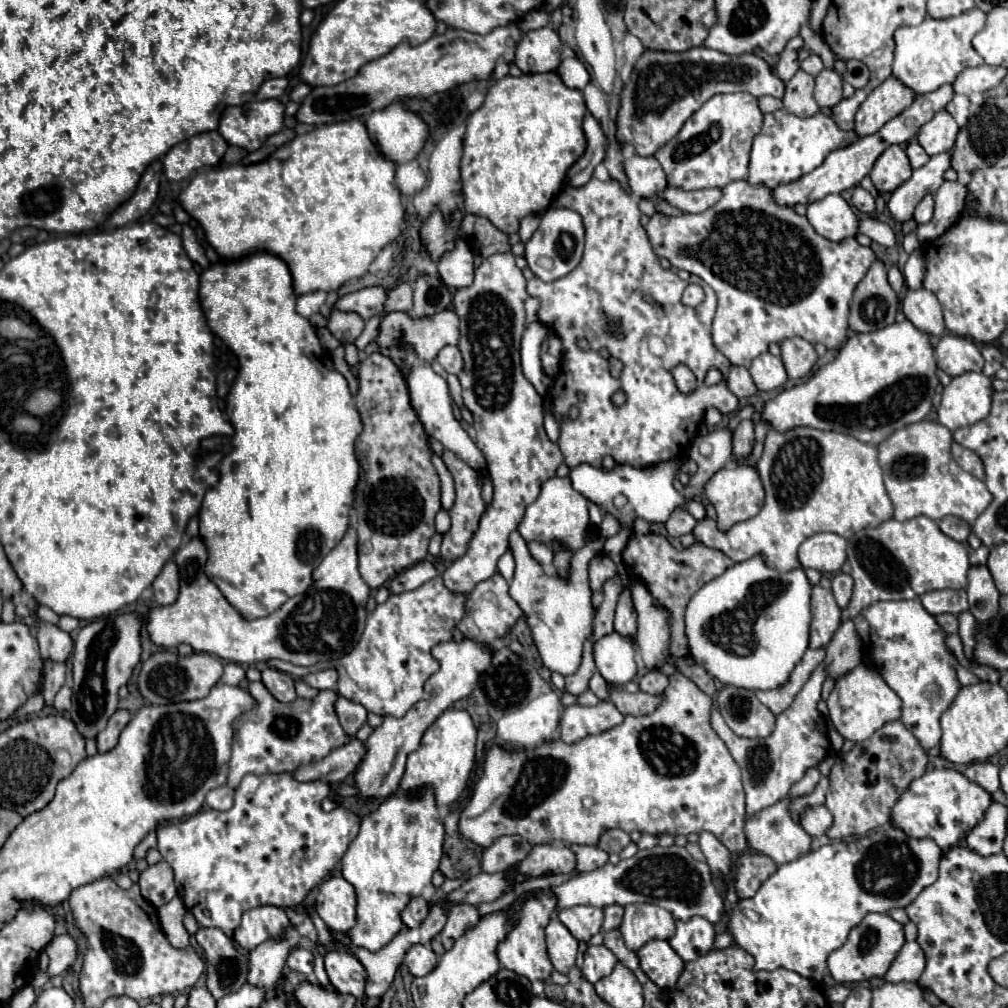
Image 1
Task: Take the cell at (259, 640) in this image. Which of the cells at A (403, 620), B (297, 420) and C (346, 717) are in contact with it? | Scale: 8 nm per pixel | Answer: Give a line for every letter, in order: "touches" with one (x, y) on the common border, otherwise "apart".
A: touches (355, 645)
B: touches (284, 602)
C: apart

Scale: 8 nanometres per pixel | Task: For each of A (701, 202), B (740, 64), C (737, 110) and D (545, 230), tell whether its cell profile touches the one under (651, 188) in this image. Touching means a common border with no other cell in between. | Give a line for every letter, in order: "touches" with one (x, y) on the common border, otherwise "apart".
A: touches (659, 192)
B: touches (645, 156)
C: touches (661, 168)
D: apart

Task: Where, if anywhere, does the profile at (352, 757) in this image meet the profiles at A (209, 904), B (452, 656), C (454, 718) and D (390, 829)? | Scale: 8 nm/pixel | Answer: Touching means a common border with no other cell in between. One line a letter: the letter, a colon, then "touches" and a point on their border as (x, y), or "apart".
A: touches (311, 781)
B: touches (362, 758)
C: apart
D: apart

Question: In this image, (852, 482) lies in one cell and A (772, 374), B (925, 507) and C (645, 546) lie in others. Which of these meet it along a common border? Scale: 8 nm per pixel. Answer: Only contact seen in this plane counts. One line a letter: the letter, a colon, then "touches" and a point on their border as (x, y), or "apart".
A: apart
B: touches (883, 481)
C: touches (716, 548)

